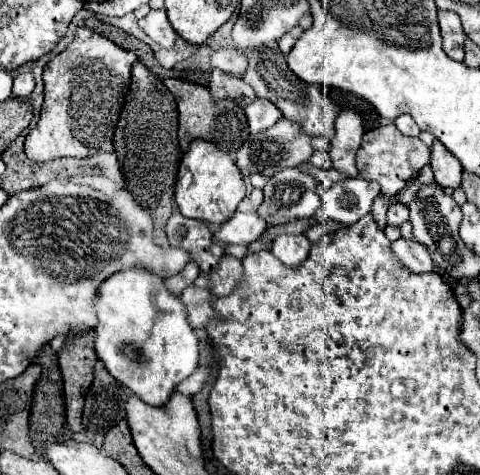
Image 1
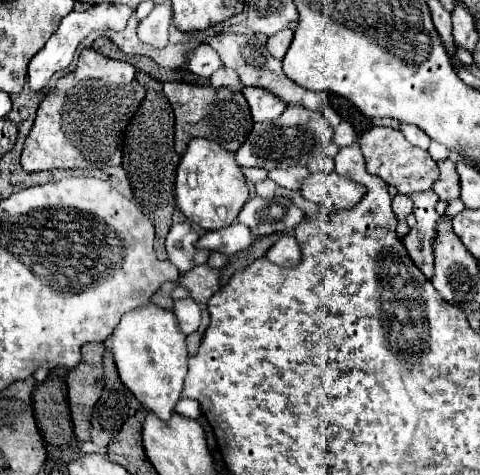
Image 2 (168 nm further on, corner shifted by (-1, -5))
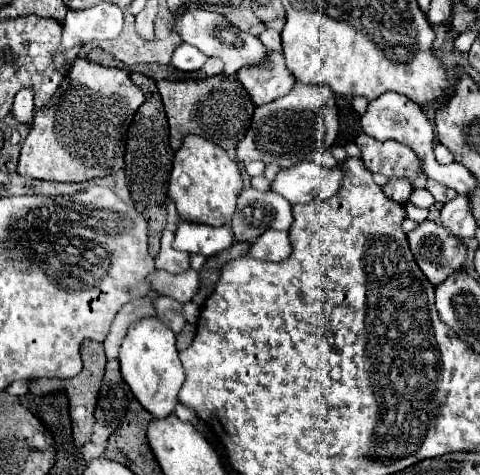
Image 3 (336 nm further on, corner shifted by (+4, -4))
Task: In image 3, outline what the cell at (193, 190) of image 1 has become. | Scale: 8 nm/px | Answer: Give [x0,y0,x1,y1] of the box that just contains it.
[169,135,243,225]

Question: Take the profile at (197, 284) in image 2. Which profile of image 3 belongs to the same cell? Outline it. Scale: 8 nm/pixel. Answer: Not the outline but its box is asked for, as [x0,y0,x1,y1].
[149,269,199,303]

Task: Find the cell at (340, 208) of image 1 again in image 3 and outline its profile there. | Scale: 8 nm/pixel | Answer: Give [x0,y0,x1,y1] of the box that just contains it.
[271,161,341,205]

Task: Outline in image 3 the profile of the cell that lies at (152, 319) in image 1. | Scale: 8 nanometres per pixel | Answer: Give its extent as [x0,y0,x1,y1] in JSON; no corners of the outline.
[119,317,185,417]

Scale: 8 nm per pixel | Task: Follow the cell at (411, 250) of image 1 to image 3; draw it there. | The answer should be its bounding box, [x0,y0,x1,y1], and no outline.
[407,221,463,285]

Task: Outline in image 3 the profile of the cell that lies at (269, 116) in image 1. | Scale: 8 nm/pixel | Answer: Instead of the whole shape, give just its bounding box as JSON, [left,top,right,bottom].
[237,51,295,107]

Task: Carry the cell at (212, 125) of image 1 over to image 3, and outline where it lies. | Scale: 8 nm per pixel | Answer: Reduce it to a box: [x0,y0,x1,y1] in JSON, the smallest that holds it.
[157,75,255,151]

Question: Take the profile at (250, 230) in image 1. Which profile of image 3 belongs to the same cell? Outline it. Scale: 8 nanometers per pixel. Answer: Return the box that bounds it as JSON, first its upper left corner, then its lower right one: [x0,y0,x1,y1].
[173,221,235,257]

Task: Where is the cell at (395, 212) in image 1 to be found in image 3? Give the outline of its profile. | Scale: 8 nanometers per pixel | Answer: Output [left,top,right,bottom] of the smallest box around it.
[383,179,411,203]

